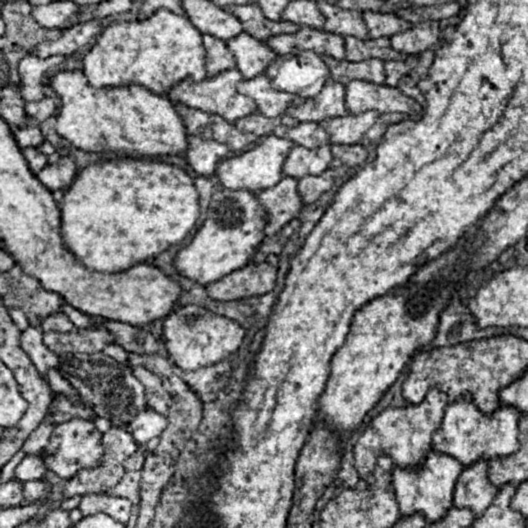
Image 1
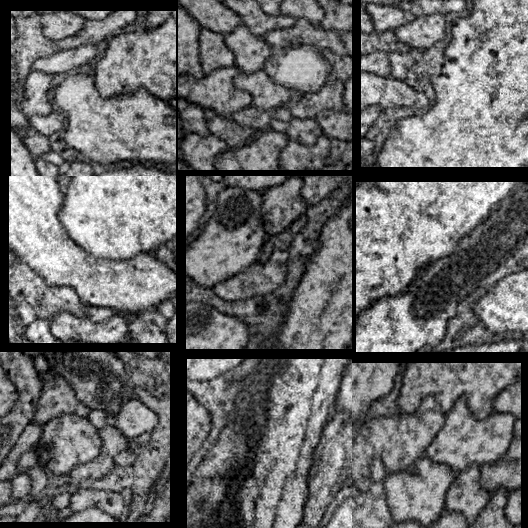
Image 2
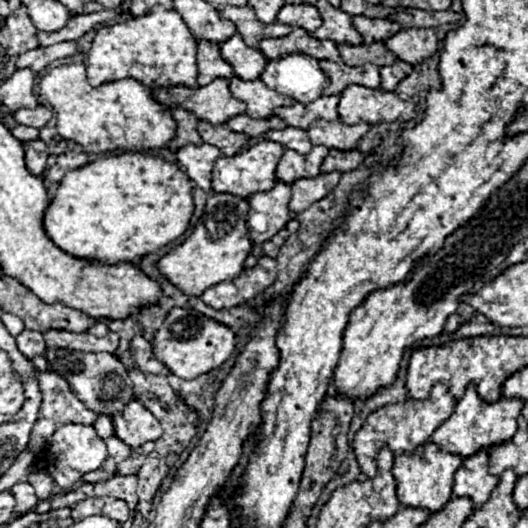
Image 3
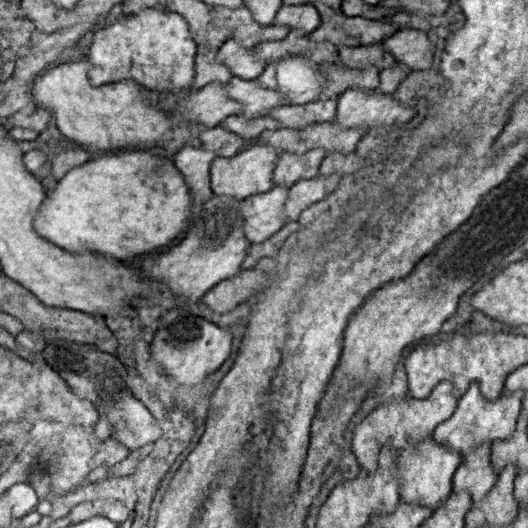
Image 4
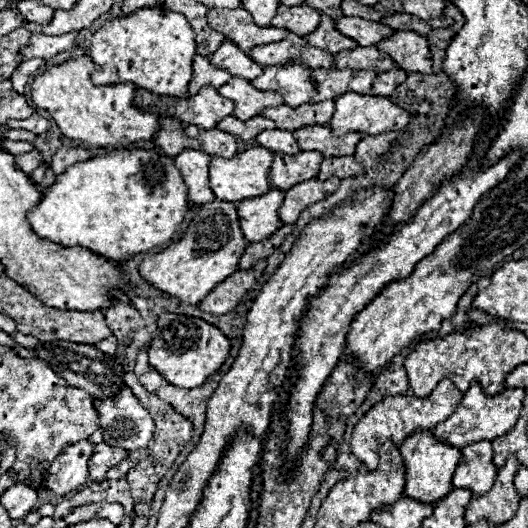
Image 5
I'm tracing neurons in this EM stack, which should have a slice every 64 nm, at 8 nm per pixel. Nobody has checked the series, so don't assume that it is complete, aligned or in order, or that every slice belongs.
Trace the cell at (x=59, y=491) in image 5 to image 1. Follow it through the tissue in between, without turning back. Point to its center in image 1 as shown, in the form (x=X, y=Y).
(x=74, y=446)

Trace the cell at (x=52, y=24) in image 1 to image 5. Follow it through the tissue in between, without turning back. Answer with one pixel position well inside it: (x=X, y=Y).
(x=32, y=12)

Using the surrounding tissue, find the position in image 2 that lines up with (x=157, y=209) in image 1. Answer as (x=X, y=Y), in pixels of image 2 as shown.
(x=166, y=199)

